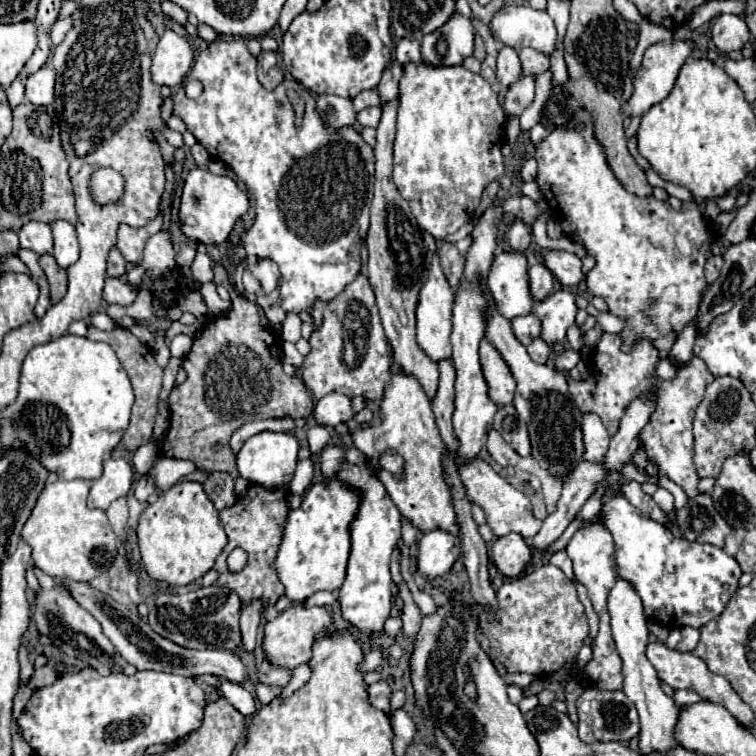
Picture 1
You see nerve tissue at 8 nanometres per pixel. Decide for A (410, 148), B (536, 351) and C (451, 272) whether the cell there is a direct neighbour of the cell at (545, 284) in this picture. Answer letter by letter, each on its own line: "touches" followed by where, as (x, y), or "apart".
A: apart
B: apart
C: apart

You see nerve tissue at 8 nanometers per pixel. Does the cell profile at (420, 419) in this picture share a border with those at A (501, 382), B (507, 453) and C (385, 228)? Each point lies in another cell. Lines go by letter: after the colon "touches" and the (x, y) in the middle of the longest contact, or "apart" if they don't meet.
A: apart
B: apart
C: touches (414, 376)

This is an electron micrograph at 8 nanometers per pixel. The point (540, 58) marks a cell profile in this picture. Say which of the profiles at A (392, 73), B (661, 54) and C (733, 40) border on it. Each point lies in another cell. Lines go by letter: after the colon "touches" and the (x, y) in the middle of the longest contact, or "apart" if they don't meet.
A: apart
B: apart
C: apart

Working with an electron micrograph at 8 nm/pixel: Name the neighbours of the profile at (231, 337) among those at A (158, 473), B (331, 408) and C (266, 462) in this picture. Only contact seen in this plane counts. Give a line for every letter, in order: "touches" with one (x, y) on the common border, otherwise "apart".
A: touches (180, 458)
B: touches (313, 408)
C: touches (237, 471)

